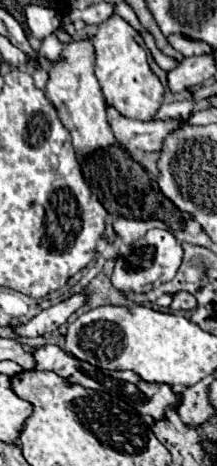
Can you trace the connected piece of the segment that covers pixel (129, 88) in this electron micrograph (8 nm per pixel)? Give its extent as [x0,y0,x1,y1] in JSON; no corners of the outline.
[95,17,163,121]

